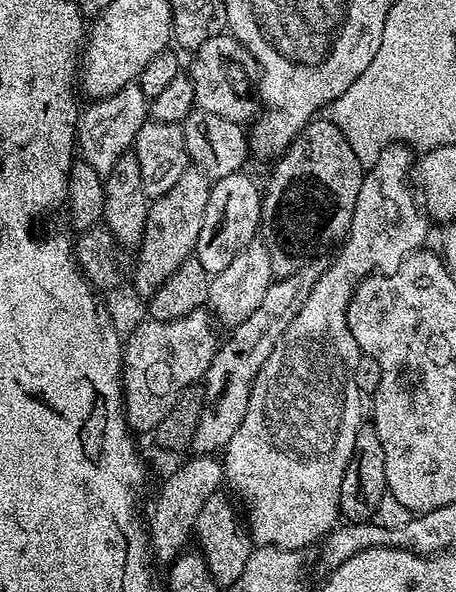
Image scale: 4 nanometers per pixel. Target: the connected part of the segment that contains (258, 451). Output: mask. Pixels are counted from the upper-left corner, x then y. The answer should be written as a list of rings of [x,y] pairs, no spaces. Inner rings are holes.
[[[394,143],[388,145],[386,149],[381,150],[377,162],[364,170],[361,178],[361,186],[359,187],[359,199],[355,199],[353,222],[351,223],[347,236],[344,238],[343,244],[345,246],[342,247],[341,254],[334,261],[330,260],[328,262],[325,274],[319,279],[319,283],[315,283],[315,288],[312,289],[311,295],[307,295],[307,303],[303,303],[303,307],[299,307],[299,315],[295,315],[295,319],[291,319],[291,323],[287,323],[287,331],[283,331],[279,343],[275,343],[275,351],[271,351],[267,363],[263,363],[263,367],[251,387],[251,399],[247,403],[247,415],[243,415],[243,423],[239,423],[239,431],[235,431],[235,435],[231,435],[231,443],[223,450],[223,477],[227,485],[230,485],[228,488],[235,494],[236,500],[240,502],[243,509],[243,504],[245,504],[245,509],[249,512],[249,521],[247,517],[247,532],[254,546],[274,545],[280,549],[305,551],[308,545],[313,545],[318,540],[317,545],[318,542],[325,539],[339,525],[343,475],[347,471],[347,463],[351,459],[351,451],[355,451],[355,435],[359,431],[359,427],[363,424],[363,417],[361,417],[363,394],[355,387],[355,362],[361,357],[362,352],[355,343],[355,337],[351,335],[351,329],[347,323],[347,307],[351,303],[353,292],[357,290],[357,284],[360,281],[365,280],[367,277],[372,277],[376,273],[381,275],[392,273],[410,255],[418,252],[424,246],[421,244],[429,237],[430,218],[427,216],[424,208],[419,204],[419,197],[415,192],[414,186],[410,182],[410,186],[405,182],[405,172],[408,169],[410,172],[414,168],[414,165],[414,150],[410,149],[407,145]]]

